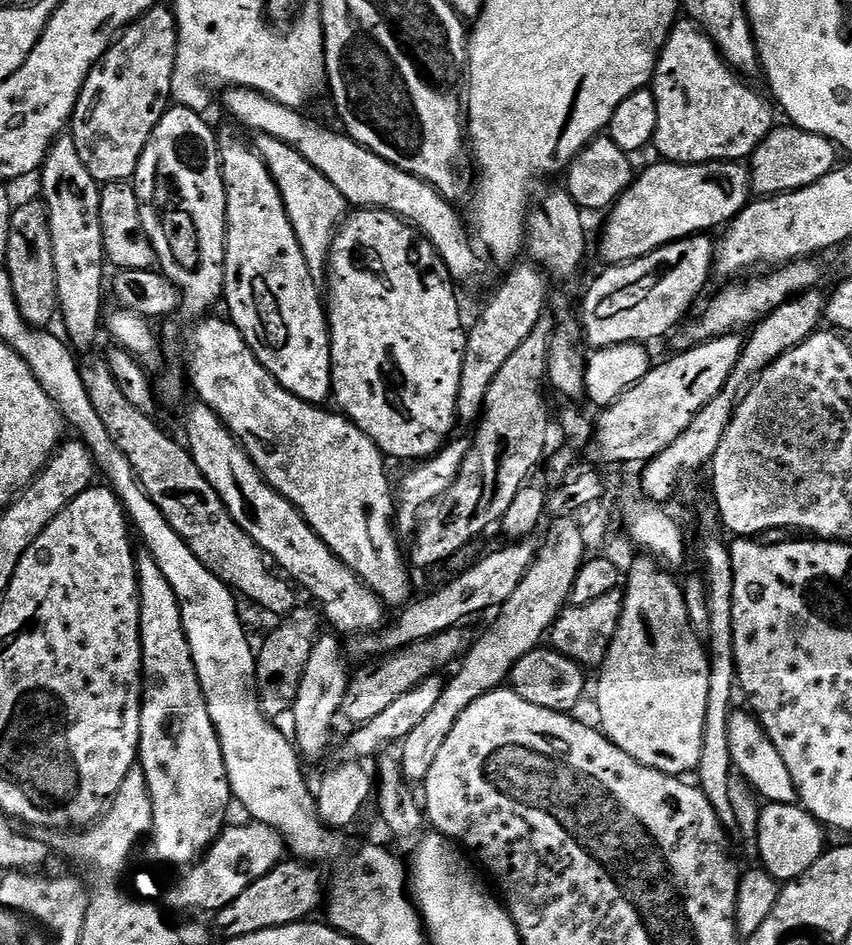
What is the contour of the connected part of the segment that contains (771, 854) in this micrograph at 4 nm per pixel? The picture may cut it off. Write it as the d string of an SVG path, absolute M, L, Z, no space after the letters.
M765 803L760 810L758 826L759 863L764 872L776 881L797 880L814 862L818 862L826 851L824 832L820 821L813 818L799 803L770 804Z

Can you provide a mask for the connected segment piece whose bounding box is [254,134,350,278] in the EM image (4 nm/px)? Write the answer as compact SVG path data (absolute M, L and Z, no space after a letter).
M263 134L255 137L255 151L259 152L271 176L275 177L280 197L284 199L286 214L294 226L294 234L298 238L298 246L302 246L302 254L306 258L306 266L312 275L320 278L328 267L328 251L332 248L332 237L342 221L349 215L348 199L314 166L302 158L297 148L283 144L278 138Z

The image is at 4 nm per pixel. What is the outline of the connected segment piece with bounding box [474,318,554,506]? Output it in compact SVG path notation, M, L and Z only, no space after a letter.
M545 318L534 326L530 338L510 354L506 366L498 370L494 382L490 382L490 390L486 390L483 413L478 420L480 433L477 433L475 444L484 444L484 448L490 448L490 452L498 448L496 460L504 456L504 464L508 470L502 474L502 494L500 494L500 506L514 502L520 489L529 483L532 471L541 467L545 459L544 447L548 444L548 408L544 405L544 396L540 393L540 380L542 384L542 361L548 355L548 347L552 341L554 331L553 321Z

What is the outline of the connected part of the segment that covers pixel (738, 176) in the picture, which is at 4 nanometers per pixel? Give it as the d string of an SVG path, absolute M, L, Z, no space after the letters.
M709 162L707 164L652 164L637 175L627 190L617 198L607 213L604 233L600 236L600 252L612 258L635 258L650 254L656 248L684 240L687 236L708 234L734 219L750 200L750 172L740 162Z

